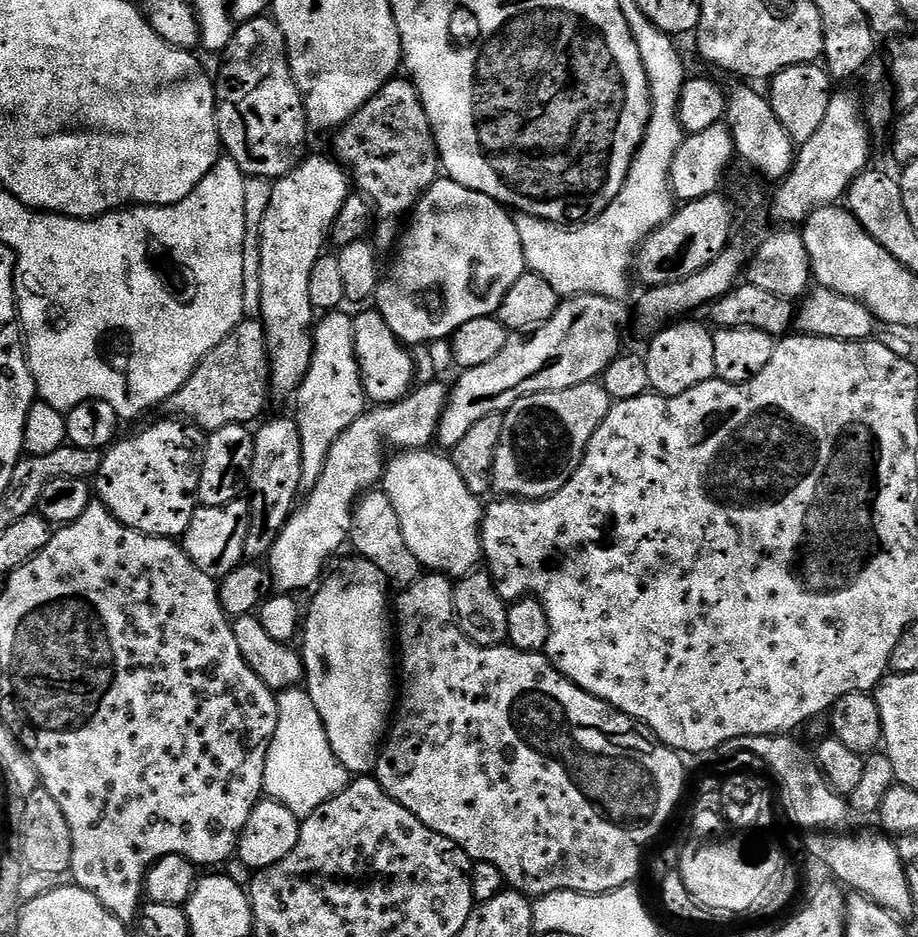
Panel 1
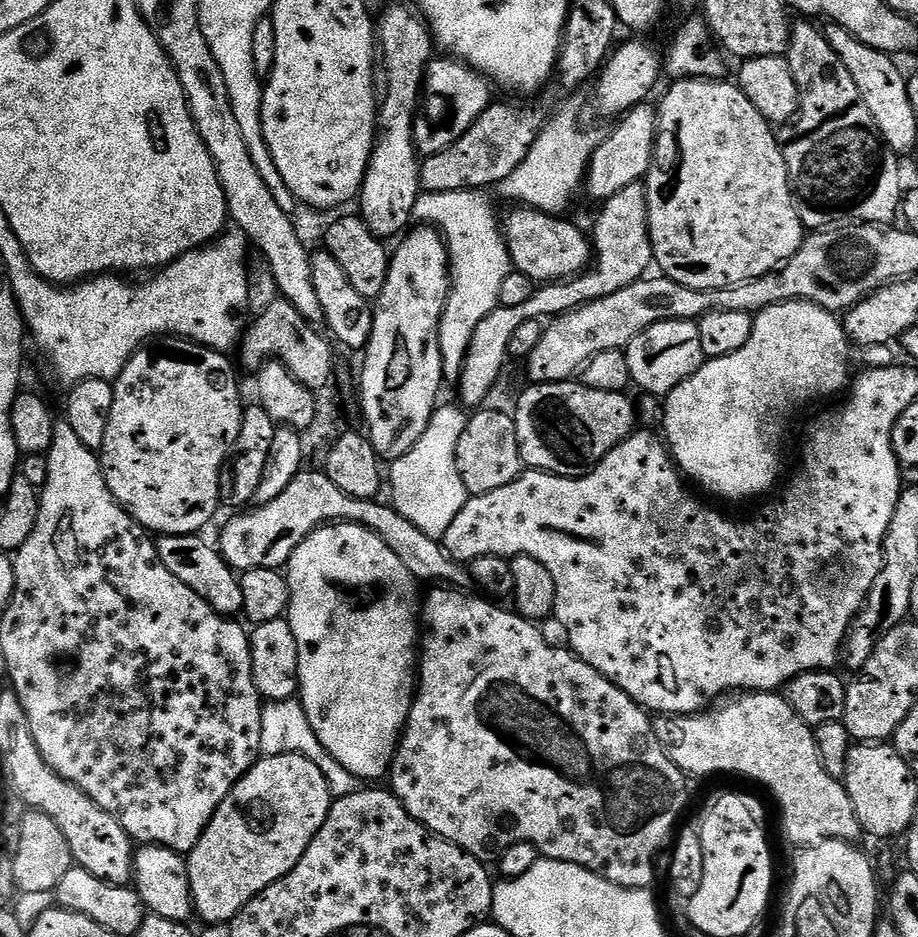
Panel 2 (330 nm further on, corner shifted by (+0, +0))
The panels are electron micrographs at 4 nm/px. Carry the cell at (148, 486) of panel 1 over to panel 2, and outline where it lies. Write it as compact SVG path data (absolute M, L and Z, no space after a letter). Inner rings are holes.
M169 336L159 342L149 343L139 348L130 358L130 362L122 370L122 374L114 381L114 406L110 410L110 422L106 426L106 438L98 449L102 474L106 478L106 486L110 494L126 511L139 522L145 530L160 536L190 536L203 533L204 527L216 516L216 508L220 502L220 473L229 459L230 450L236 444L238 430L242 426L242 414L245 405L240 404L240 384L236 381L236 372L232 369L229 357L223 352L216 352L204 344L196 344L193 340L178 336Z

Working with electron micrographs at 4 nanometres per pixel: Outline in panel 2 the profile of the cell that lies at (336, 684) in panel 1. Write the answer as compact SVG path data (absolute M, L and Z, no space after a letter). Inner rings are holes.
M333 522L317 528L299 544L286 565L288 589L292 597L288 603L286 619L290 630L294 630L294 642L298 642L298 678L300 690L298 699L306 710L306 718L310 718L310 726L314 726L314 734L318 734L318 742L326 746L326 750L350 774L360 777L364 782L376 782L379 776L387 777L392 767L392 760L396 756L396 748L400 745L400 737L408 725L408 715L412 709L412 702L416 699L418 687L418 641L422 636L422 592L419 592L418 581L412 577L410 570L402 566L398 554L378 538L369 528L360 524L342 524Z

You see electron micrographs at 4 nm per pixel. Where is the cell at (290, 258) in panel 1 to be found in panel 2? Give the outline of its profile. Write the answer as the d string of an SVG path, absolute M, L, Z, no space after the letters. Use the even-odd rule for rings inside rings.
M433 58L424 71L424 87L422 103L419 105L416 121L412 123L412 137L416 143L416 151L421 157L438 154L438 150L446 150L493 103L493 85L487 76L476 72L462 60L455 58Z

